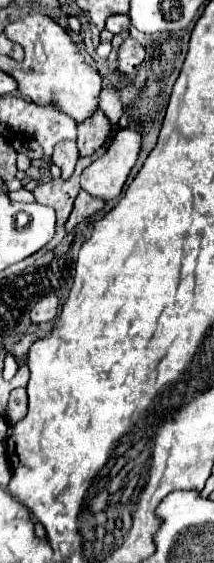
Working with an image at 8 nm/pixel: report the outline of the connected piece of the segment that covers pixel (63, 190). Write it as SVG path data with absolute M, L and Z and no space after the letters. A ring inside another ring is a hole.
M106 143L90 157L80 157L78 159L78 165L76 165L76 171L72 175L72 181L64 181L64 179L50 179L48 183L40 183L32 189L34 193L34 199L40 203L40 205L48 205L56 211L56 215L70 215L72 211L72 205L74 205L74 199L80 191L80 173L82 169L86 169L96 157L100 157L104 151L106 151Z

